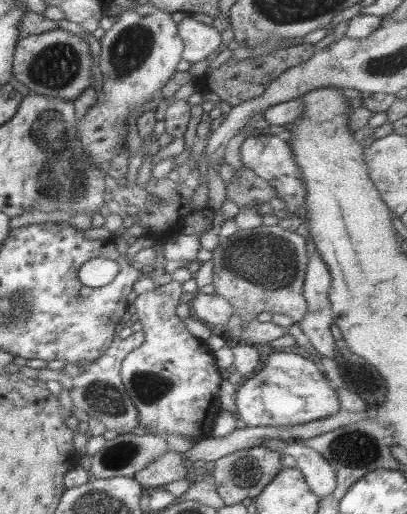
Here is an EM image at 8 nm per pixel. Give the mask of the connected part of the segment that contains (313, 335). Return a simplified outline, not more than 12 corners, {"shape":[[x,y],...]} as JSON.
{"shape":[[315,252],[303,288],[298,326],[321,355],[339,350],[328,294],[332,277]]}

